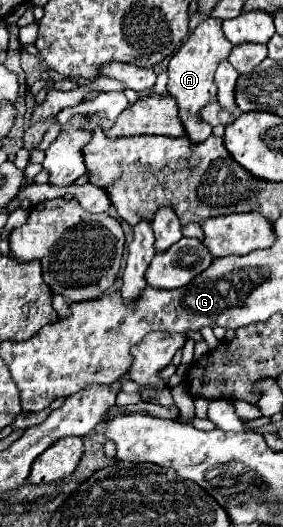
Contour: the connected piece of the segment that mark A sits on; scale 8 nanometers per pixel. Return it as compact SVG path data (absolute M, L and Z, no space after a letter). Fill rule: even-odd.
M205 19L193 33L191 37L179 47L179 51L171 57L169 61L169 83L167 83L167 91L177 99L179 103L179 117L183 121L183 127L187 131L187 137L189 141L195 145L195 143L203 143L209 135L211 135L211 127L205 125L201 121L201 115L199 111L211 101L215 99L217 95L217 87L215 87L215 81L213 81L213 75L215 75L215 69L219 65L219 61L227 59L229 51L231 51L231 43L225 39L223 31L221 31L221 19ZM199 127L207 127L207 129L199 129Z

